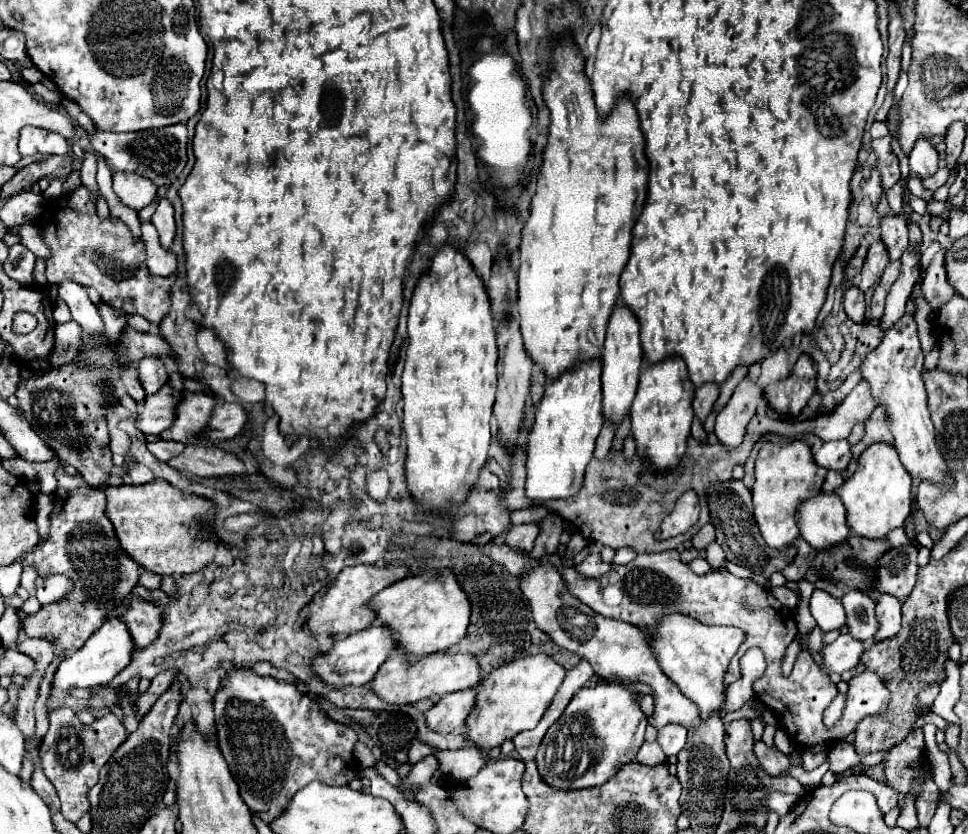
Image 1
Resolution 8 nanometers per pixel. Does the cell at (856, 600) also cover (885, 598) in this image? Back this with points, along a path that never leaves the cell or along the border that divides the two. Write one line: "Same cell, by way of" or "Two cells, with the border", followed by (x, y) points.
Two cells, with the border (873, 642), (875, 634), (879, 631), (879, 619), (878, 617), (876, 617), (875, 612), (876, 601)

